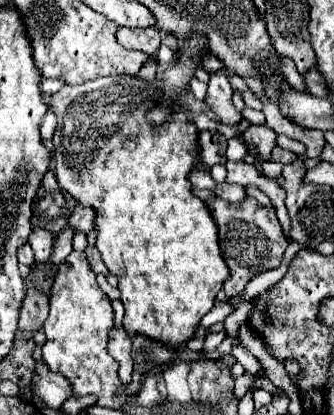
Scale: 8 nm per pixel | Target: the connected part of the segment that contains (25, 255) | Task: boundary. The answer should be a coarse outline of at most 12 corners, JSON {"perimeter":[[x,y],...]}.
{"perimeter":[[28,243],[18,247],[18,261],[22,267],[34,263]]}

